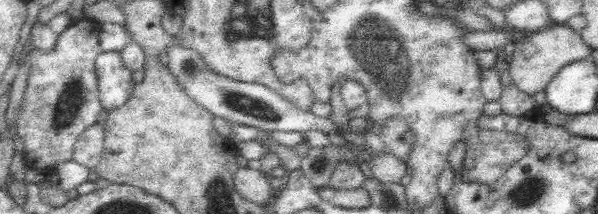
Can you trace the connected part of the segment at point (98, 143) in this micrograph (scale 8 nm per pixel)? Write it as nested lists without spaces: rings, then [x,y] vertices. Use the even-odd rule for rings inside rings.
[[[96,122],[80,134],[73,151],[74,162],[91,170],[96,168],[101,161],[102,152],[105,150],[103,127],[103,123]]]

